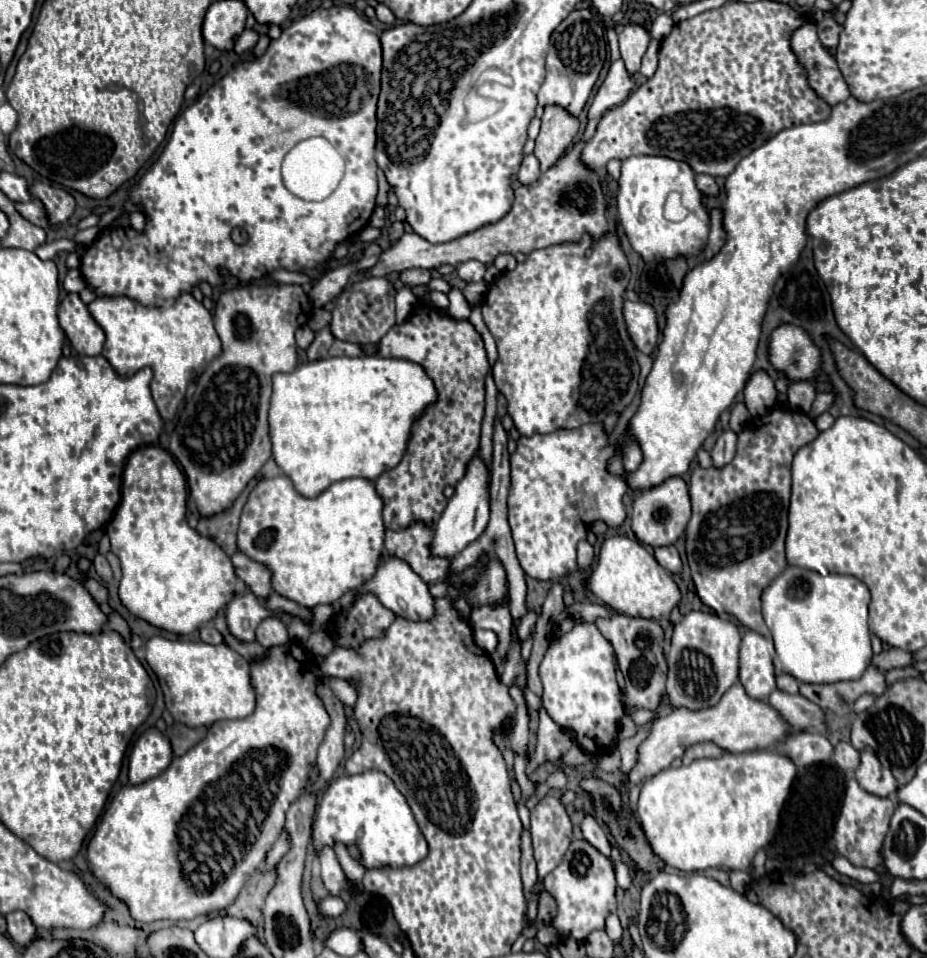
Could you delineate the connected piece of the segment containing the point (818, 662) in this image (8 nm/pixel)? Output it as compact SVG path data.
M789 565L763 591L763 619L773 635L783 671L801 683L837 683L859 679L873 651L867 627L869 589L849 575L819 575Z

